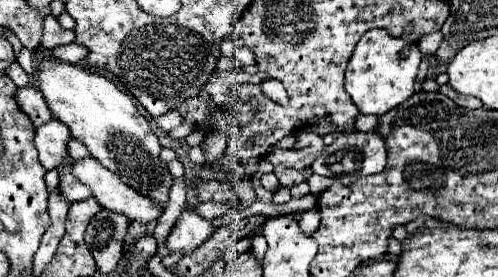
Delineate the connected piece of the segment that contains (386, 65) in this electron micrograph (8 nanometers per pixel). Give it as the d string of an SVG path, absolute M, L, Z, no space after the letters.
M373 29L363 37L347 65L345 89L363 115L383 115L415 93L421 51L417 45L407 45L401 37L391 37L385 29Z

